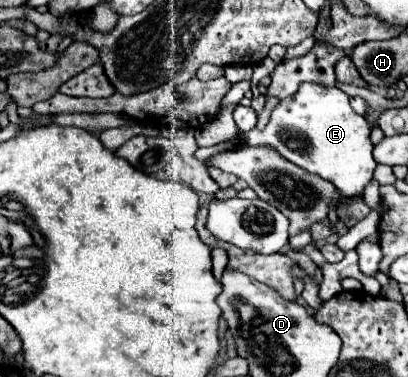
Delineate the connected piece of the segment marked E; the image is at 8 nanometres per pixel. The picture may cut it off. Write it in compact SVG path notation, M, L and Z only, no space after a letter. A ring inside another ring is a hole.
M303 82L293 98L281 100L263 130L249 130L245 134L237 134L232 141L222 142L211 147L199 147L195 157L206 162L209 156L239 145L269 146L275 148L283 158L293 164L313 172L329 182L345 196L363 194L365 186L373 180L373 170L377 162L373 160L373 144L369 138L369 122L359 116L351 104L349 96L335 86L321 86L315 82ZM297 134L297 138L293 138Z

